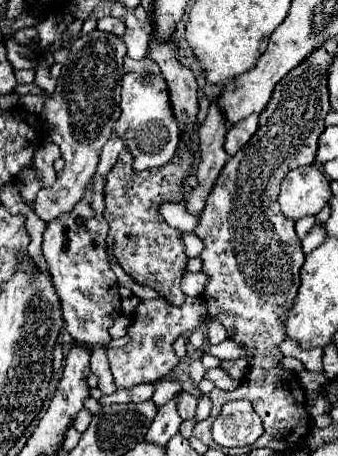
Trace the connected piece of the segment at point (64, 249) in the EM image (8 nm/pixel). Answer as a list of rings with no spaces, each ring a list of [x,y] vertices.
[[[95,175],[91,185],[85,189],[83,201],[79,201],[71,213],[47,223],[43,233],[43,255],[61,299],[65,329],[77,345],[83,345],[89,351],[97,345],[107,347],[111,343],[109,329],[121,315],[117,277],[107,261],[105,237],[109,233],[109,225],[103,219],[103,185],[105,181]]]

